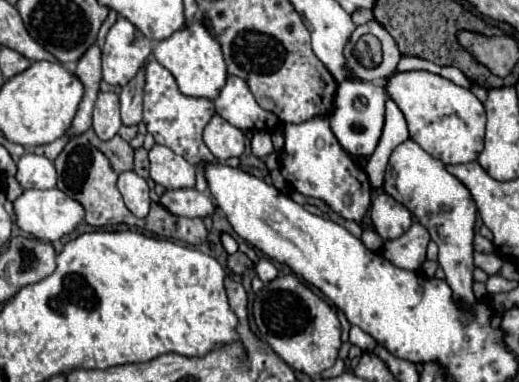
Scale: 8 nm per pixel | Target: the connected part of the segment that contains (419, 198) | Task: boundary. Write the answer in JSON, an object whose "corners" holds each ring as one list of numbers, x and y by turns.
{"corners":[[407,140,399,144,393,154,385,174,383,190,393,196,397,202,407,206,415,220,429,230,429,236,439,246,439,266,445,270,445,282,451,286,455,302,467,306,475,304,473,296,473,234,475,234,475,216,477,206,471,198,471,192,459,178,455,178,443,162,429,156,417,142]]}

